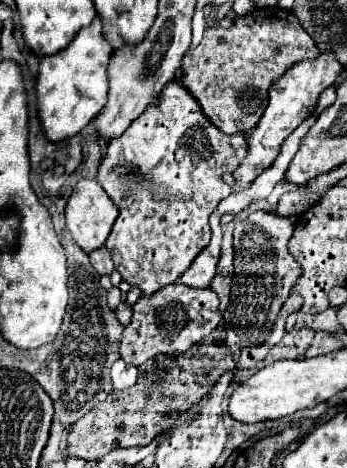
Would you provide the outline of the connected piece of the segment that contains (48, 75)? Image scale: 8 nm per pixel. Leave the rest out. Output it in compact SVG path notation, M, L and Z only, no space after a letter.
M96 16L90 26L82 28L74 36L74 42L70 42L62 54L40 60L36 78L36 110L40 128L48 142L62 142L72 138L104 108L108 96L106 70L110 56L110 46L106 46L106 38L102 38L102 22L98 22Z

